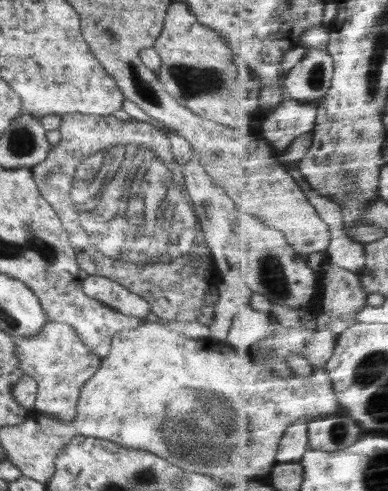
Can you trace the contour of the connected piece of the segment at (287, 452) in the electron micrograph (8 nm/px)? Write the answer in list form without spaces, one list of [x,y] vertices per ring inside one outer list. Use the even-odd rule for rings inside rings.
[[[299,419],[293,424],[287,434],[283,437],[282,443],[278,447],[278,462],[297,462],[309,452],[310,436],[307,419]]]

